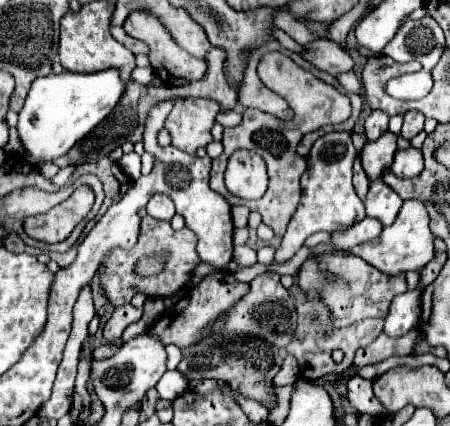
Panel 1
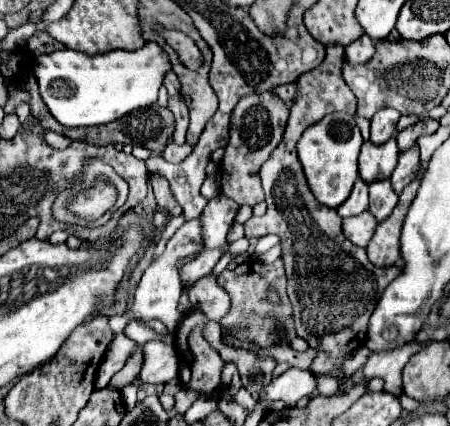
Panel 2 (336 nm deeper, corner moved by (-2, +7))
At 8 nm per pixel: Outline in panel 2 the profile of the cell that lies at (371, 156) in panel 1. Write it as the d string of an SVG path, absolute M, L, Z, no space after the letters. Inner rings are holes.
M395 138L387 140L381 146L371 144L369 140L363 142L361 154L359 154L359 176L361 176L361 180L371 184L375 180L389 178L393 168L397 166L397 156L399 156L399 148L397 148Z

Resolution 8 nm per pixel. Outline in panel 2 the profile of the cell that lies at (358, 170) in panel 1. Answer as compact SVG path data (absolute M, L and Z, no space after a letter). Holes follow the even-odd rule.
M361 178L355 182L353 186L353 192L351 196L347 198L347 202L343 202L339 208L337 208L337 214L341 218L349 218L349 216L355 216L355 214L361 214L369 208L369 186L367 182L363 182Z

